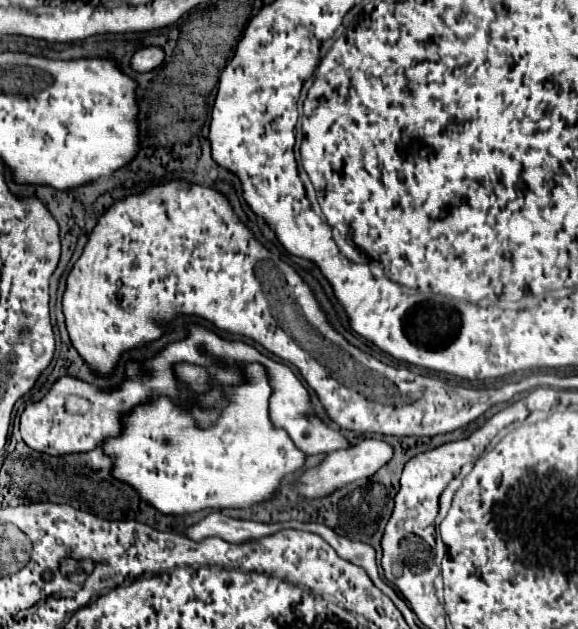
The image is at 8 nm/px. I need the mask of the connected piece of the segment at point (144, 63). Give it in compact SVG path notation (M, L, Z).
M150 46L150 48L142 48L138 50L132 60L130 60L130 68L136 70L136 72L150 72L154 70L158 64L162 64L164 60L164 52L156 46Z

